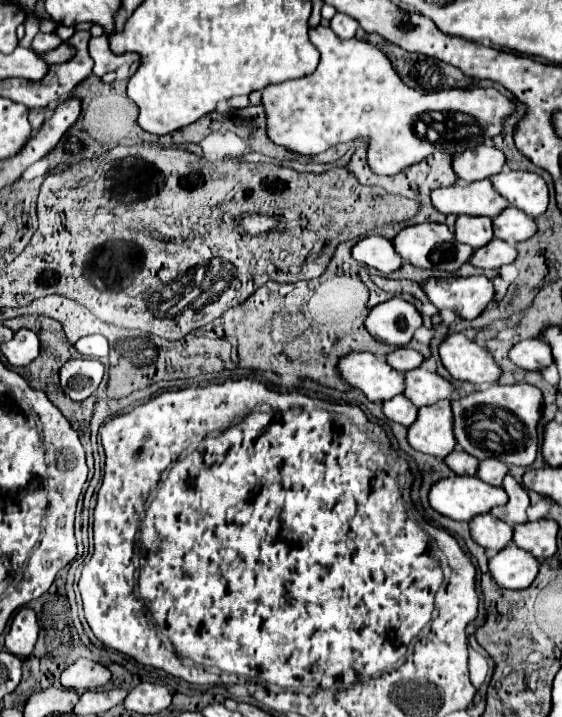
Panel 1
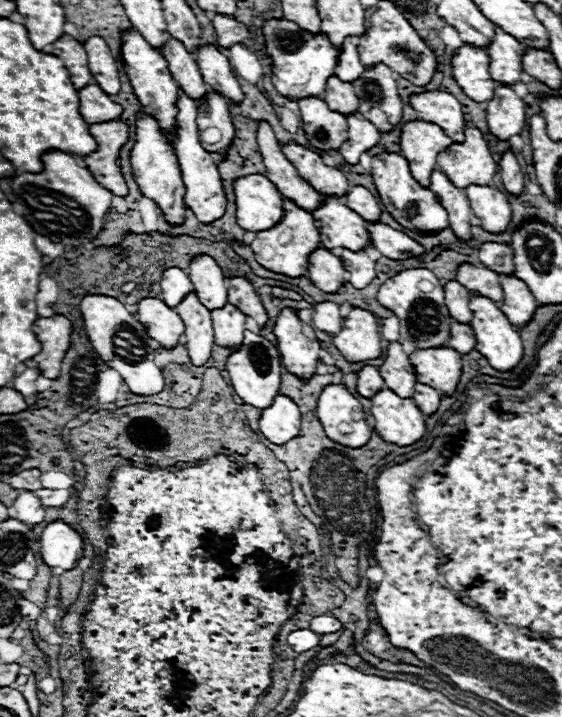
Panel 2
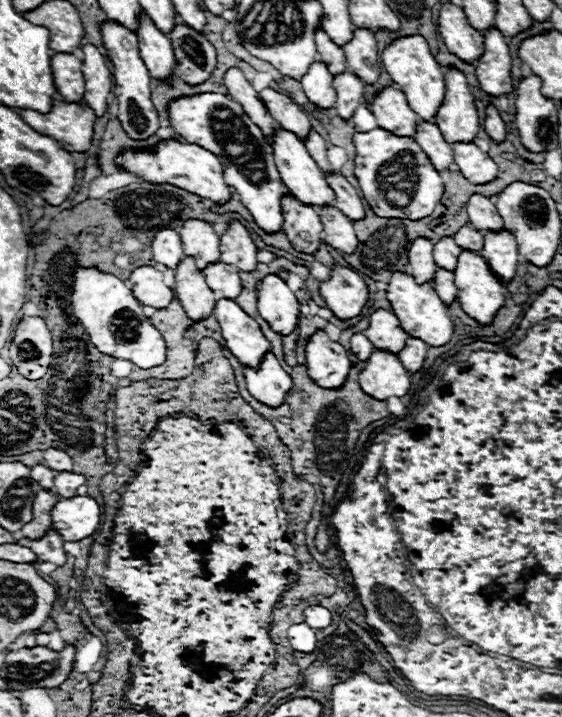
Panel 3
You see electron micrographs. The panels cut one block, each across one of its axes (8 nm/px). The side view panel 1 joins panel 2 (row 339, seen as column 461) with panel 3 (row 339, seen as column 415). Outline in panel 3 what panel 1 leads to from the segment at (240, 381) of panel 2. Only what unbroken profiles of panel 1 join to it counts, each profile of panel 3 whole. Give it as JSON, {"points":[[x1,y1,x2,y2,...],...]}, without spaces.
{"points":[[222,298,214,306,222,336,230,352,244,366,258,366,260,358,270,350,270,342,264,338,256,320,252,320,234,300]]}

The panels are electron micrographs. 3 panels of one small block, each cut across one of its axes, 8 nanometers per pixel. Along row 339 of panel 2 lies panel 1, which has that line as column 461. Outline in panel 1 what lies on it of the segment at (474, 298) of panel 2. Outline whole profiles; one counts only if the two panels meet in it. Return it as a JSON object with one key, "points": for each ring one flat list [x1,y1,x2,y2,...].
{"points":[[450,476,450,478,442,478,436,484,432,484,432,488,428,492,428,500,430,500,430,506,438,514,448,516,452,520,466,520,468,522,476,514,484,514,484,512,490,512,490,508,494,508,494,506,506,504,508,496,502,492,502,488,488,486,474,476]]}

